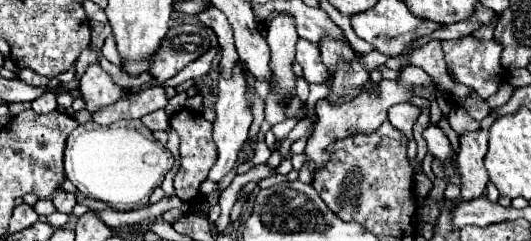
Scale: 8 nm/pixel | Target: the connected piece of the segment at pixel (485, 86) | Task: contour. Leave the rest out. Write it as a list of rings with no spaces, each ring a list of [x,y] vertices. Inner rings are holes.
[[[466,35],[466,37],[456,39],[456,41],[442,41],[442,51],[444,51],[446,63],[448,63],[448,71],[452,73],[452,79],[456,83],[462,83],[462,85],[470,87],[470,97],[466,97],[466,99],[456,99],[454,97],[454,101],[458,105],[462,105],[472,119],[482,121],[490,113],[490,107],[488,107],[486,99],[492,93],[496,93],[496,89],[502,81],[506,81],[506,69],[500,63],[502,43],[496,41],[496,39],[484,41],[484,39],[476,39],[474,35]]]

